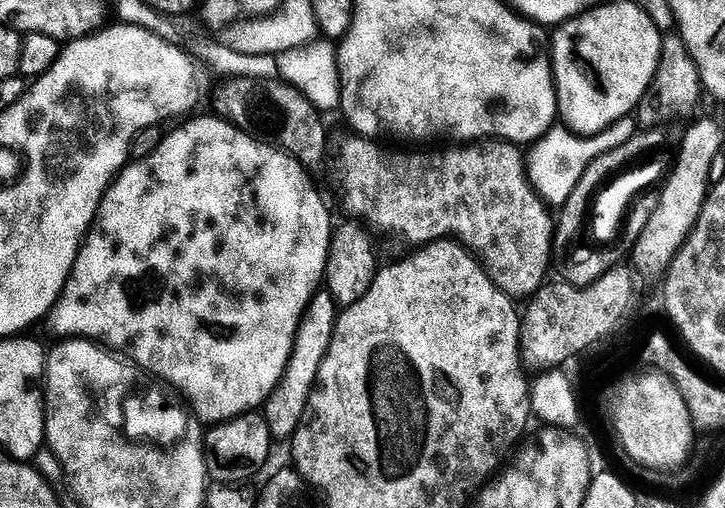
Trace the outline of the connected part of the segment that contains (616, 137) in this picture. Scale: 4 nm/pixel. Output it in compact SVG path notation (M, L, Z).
M624 117L594 137L583 137L566 126L555 125L529 151L529 180L533 188L545 199L546 204L560 208L567 202L572 190L594 159L624 146L638 133L634 121L633 117Z

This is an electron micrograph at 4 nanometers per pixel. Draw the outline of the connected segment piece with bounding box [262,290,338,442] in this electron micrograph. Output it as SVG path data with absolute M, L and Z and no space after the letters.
M326 290L317 291L304 311L304 317L300 319L300 325L296 331L296 341L292 347L292 353L288 359L288 365L284 376L278 382L278 386L268 396L268 400L262 406L262 415L268 423L268 430L273 441L291 441L292 436L298 430L298 426L304 417L306 406L310 402L310 394L316 385L318 374L322 370L322 362L326 358L326 350L330 350L330 342L334 338L334 326L338 315L338 305L334 298Z

